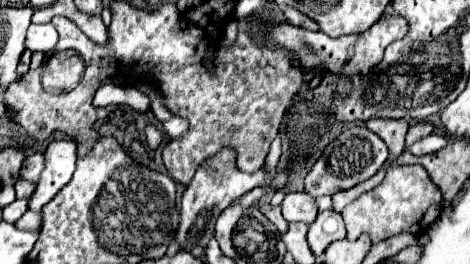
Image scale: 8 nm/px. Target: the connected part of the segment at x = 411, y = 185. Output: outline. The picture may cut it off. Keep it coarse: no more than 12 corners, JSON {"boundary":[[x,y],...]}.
{"boundary":[[390,166],[342,212],[348,240],[424,234],[442,194],[420,166]]}

